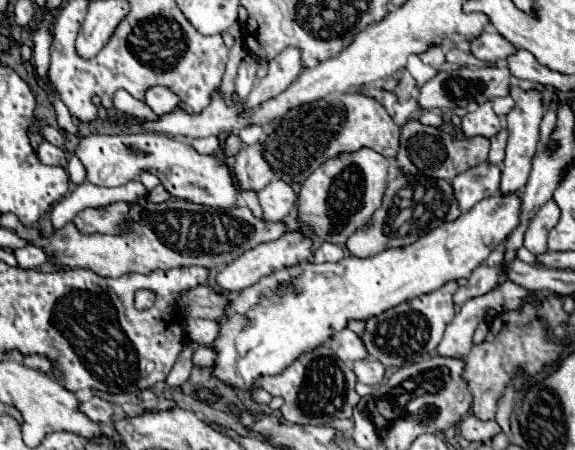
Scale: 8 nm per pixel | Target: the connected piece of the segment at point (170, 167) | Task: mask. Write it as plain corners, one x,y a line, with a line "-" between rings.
93,133
79,141
75,157
87,171
87,181
101,187
119,187
137,179
143,171
155,173
173,197
189,199
209,207
233,207
237,189
231,171
223,161
213,155
199,155
181,139
169,139
157,133
127,133
127,135
101,135

